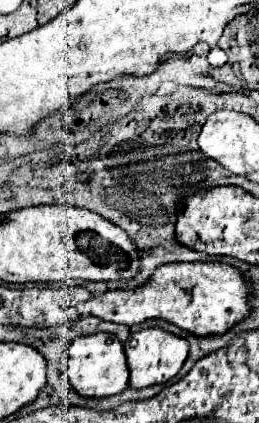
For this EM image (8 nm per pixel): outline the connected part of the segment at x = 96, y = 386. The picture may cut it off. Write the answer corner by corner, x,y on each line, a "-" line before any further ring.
94,334
94,336
78,336
68,348
68,356
64,360
64,376
70,378
72,386
80,396
86,398
106,398
124,392
130,384
130,370
126,362
126,352
122,342
110,334

